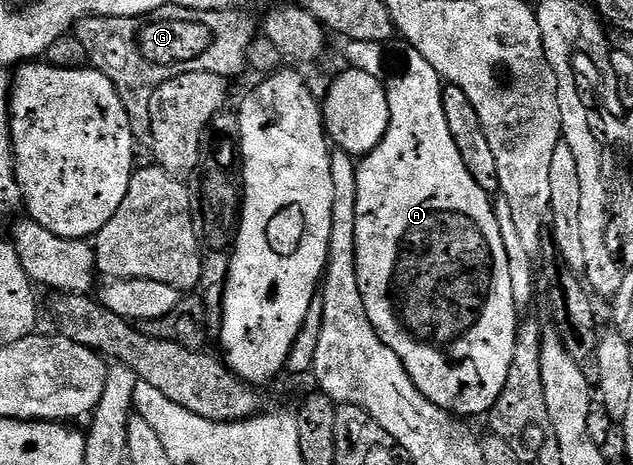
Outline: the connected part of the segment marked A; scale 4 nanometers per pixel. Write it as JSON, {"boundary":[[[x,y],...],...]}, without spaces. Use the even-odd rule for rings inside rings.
{"boundary":[[[406,47],[405,61],[398,66],[393,72],[393,81],[388,81],[387,89],[390,100],[390,126],[386,132],[386,136],[375,150],[371,150],[364,159],[357,164],[357,222],[355,232],[355,250],[357,251],[357,277],[359,278],[359,294],[363,294],[363,306],[367,306],[367,318],[371,318],[371,326],[375,326],[375,334],[379,334],[379,338],[391,350],[395,350],[395,354],[399,356],[399,362],[403,362],[403,366],[407,370],[407,374],[411,374],[411,378],[415,382],[418,390],[426,396],[435,406],[439,406],[445,412],[452,412],[454,417],[469,418],[465,416],[481,416],[484,417],[489,409],[495,406],[495,402],[499,398],[499,394],[503,390],[503,386],[507,382],[507,374],[511,370],[511,362],[513,355],[517,349],[517,341],[519,333],[517,333],[517,315],[519,309],[515,298],[511,298],[511,269],[507,266],[507,250],[503,247],[503,234],[499,234],[499,222],[493,213],[494,201],[491,199],[490,193],[484,192],[479,186],[479,182],[475,182],[475,178],[471,178],[471,174],[467,174],[467,166],[463,162],[463,158],[459,154],[459,146],[455,146],[455,138],[451,138],[451,130],[447,126],[447,118],[443,114],[443,106],[441,105],[441,90],[443,81],[435,70],[435,66],[431,66],[431,62],[427,62],[427,58],[423,58],[423,54],[419,54],[419,50]]]}

